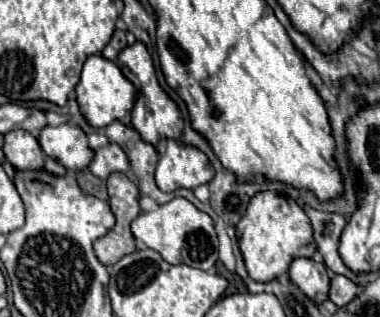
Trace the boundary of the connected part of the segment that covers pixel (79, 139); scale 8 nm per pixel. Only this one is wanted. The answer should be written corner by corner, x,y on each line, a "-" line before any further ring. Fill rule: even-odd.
64,123
58,127
44,127
38,133
38,141
48,157
64,165
68,171
84,171
90,165
90,159
94,157
94,151
88,145
86,133
72,125

